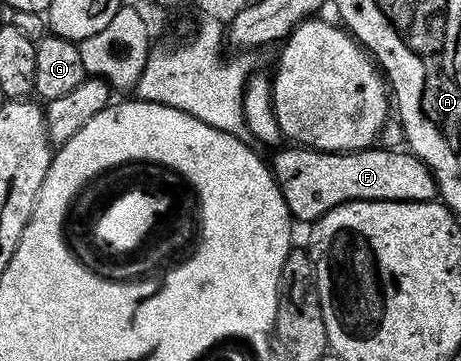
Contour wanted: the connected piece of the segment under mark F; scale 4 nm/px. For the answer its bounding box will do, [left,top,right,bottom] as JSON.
[288,145,437,221]

